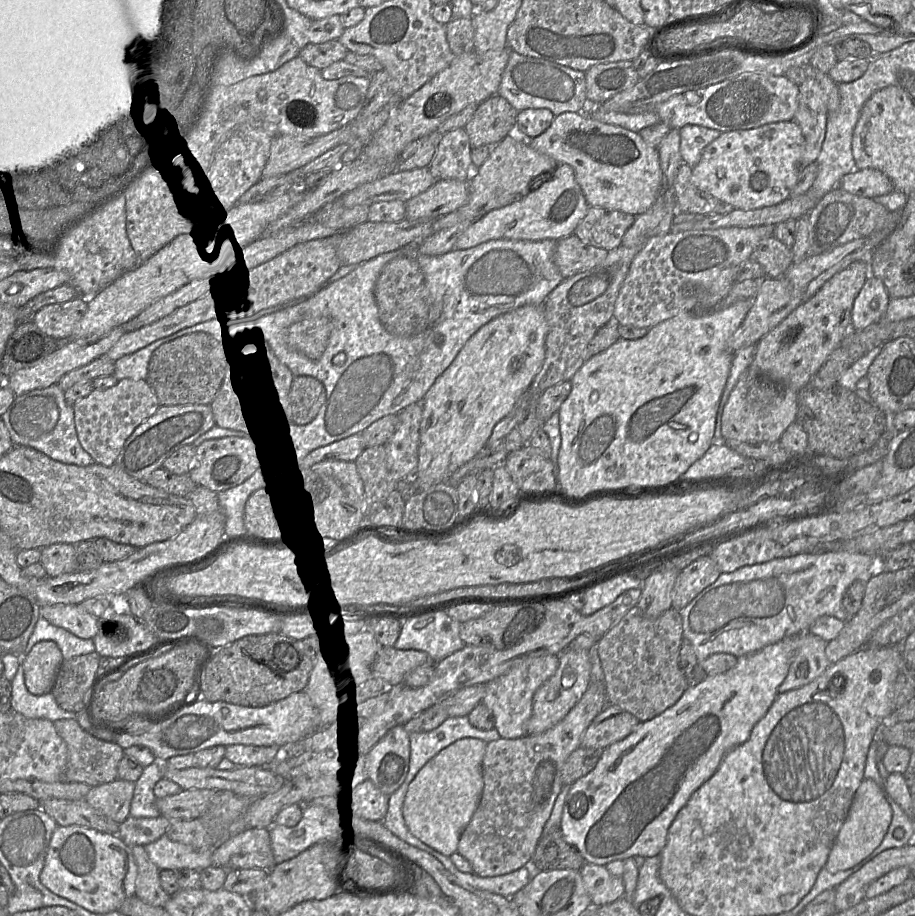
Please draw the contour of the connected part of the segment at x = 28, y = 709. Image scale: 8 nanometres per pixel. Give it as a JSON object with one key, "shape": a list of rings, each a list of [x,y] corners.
{"shape":[[[22,665],[18,667],[11,682],[11,710],[30,719],[47,719],[55,722],[61,719],[75,719],[77,713],[68,712],[58,706],[54,696],[49,692],[43,695],[31,694],[24,681]]]}

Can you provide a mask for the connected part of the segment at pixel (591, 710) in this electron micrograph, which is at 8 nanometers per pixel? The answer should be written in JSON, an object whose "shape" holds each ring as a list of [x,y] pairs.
{"shape":[[[591,681],[581,700],[551,729],[537,735],[525,735],[515,739],[500,738],[487,743],[482,762],[482,797],[460,837],[457,849],[457,852],[470,862],[473,873],[481,877],[500,876],[516,871],[530,861],[562,789],[563,765],[569,755],[581,746],[585,731],[606,706],[605,682]]]}

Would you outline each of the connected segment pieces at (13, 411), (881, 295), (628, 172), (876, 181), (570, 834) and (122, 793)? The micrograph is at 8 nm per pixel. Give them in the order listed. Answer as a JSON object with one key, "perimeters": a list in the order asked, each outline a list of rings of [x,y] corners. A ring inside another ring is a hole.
{"perimeters":[[[[58,384],[15,397],[1,420],[9,432],[13,446],[33,448],[64,464],[85,467],[95,463],[79,442],[73,406],[66,402],[64,390]]],[[[870,276],[854,301],[851,327],[862,331],[882,321],[889,302],[890,297],[883,282]]],[[[564,112],[555,116],[542,134],[526,140],[534,150],[553,158],[558,164],[568,164],[573,168],[575,179],[589,206],[637,216],[646,212],[661,193],[663,172],[657,148],[648,145],[637,132],[597,121],[582,112]]],[[[874,168],[855,169],[843,176],[838,187],[866,198],[883,196],[895,190],[888,176]]],[[[789,636],[754,653],[738,657],[733,668],[724,673],[708,675],[702,682],[690,685],[673,706],[655,718],[640,723],[626,738],[605,748],[595,768],[570,786],[560,822],[560,830],[565,841],[579,851],[586,863],[600,866],[606,866],[616,860],[623,861],[638,856],[649,858],[660,855],[667,843],[668,829],[679,811],[687,804],[693,793],[714,775],[724,757],[749,739],[753,727],[764,717],[774,702],[779,693],[778,688],[787,676],[792,657],[800,646],[800,638],[801,636]]],[[[116,780],[91,787],[84,801],[118,824],[129,817],[135,782]]]]}

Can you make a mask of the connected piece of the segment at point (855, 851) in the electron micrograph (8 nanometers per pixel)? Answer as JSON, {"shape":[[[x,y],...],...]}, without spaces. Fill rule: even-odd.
{"shape":[[[863,779],[848,815],[834,841],[824,866],[830,873],[847,870],[868,857],[882,842],[892,820],[892,809],[881,788],[871,779]]]}

